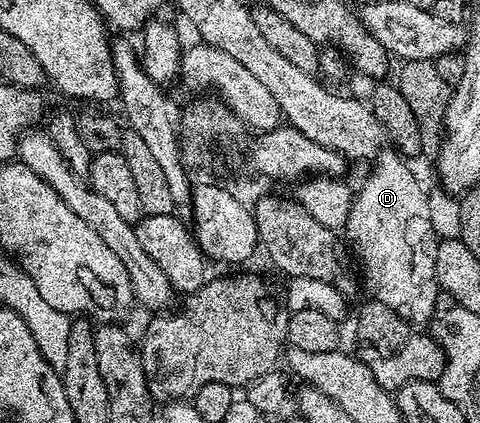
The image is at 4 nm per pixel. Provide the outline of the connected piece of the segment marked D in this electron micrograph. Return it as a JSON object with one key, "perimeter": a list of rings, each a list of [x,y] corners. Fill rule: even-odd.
{"perimeter":[[[395,148],[381,149],[372,164],[370,175],[353,196],[344,237],[360,265],[359,269],[357,263],[358,271],[371,298],[388,305],[408,323],[422,327],[435,314],[436,295],[440,290],[434,267],[438,237],[432,229],[430,201]]]}

